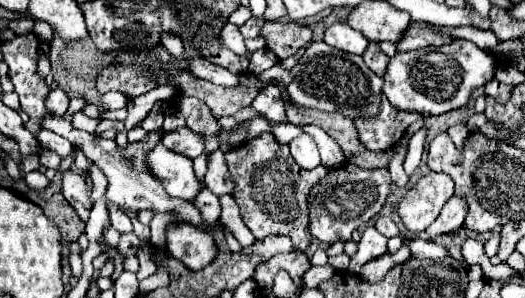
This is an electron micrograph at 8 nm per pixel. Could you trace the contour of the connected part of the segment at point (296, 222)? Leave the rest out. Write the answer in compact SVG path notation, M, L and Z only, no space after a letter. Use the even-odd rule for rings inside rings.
M263 132L225 152L225 164L235 184L231 196L239 204L241 218L253 236L263 238L269 234L285 234L291 238L293 248L303 252L311 244L307 224L307 194L323 176L327 176L329 170L325 166L317 166L313 170L299 168L289 154L289 146L279 144L269 132ZM261 178L271 180L263 184Z

